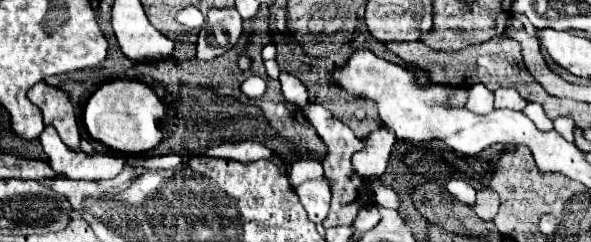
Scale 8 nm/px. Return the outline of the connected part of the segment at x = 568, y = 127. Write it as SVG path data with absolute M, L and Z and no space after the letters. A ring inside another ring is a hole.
M558 117L554 120L554 129L570 143L574 142L574 121L568 117Z

